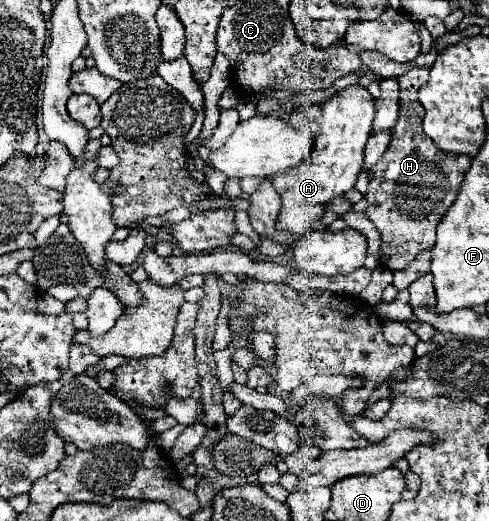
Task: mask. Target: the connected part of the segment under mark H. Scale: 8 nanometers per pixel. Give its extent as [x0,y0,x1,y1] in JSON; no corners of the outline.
[365,67,471,271]

